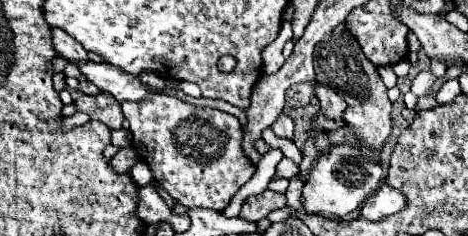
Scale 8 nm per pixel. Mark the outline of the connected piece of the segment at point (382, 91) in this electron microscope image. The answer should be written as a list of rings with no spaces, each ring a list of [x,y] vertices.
[[[346,22],[334,28],[334,34],[328,34],[316,48],[314,48],[314,72],[322,84],[334,88],[348,104],[344,110],[344,120],[350,128],[356,130],[356,138],[362,148],[370,146],[374,150],[382,150],[386,138],[392,130],[392,102],[386,96],[386,86],[380,80],[376,66],[362,54],[358,40],[350,34]]]

